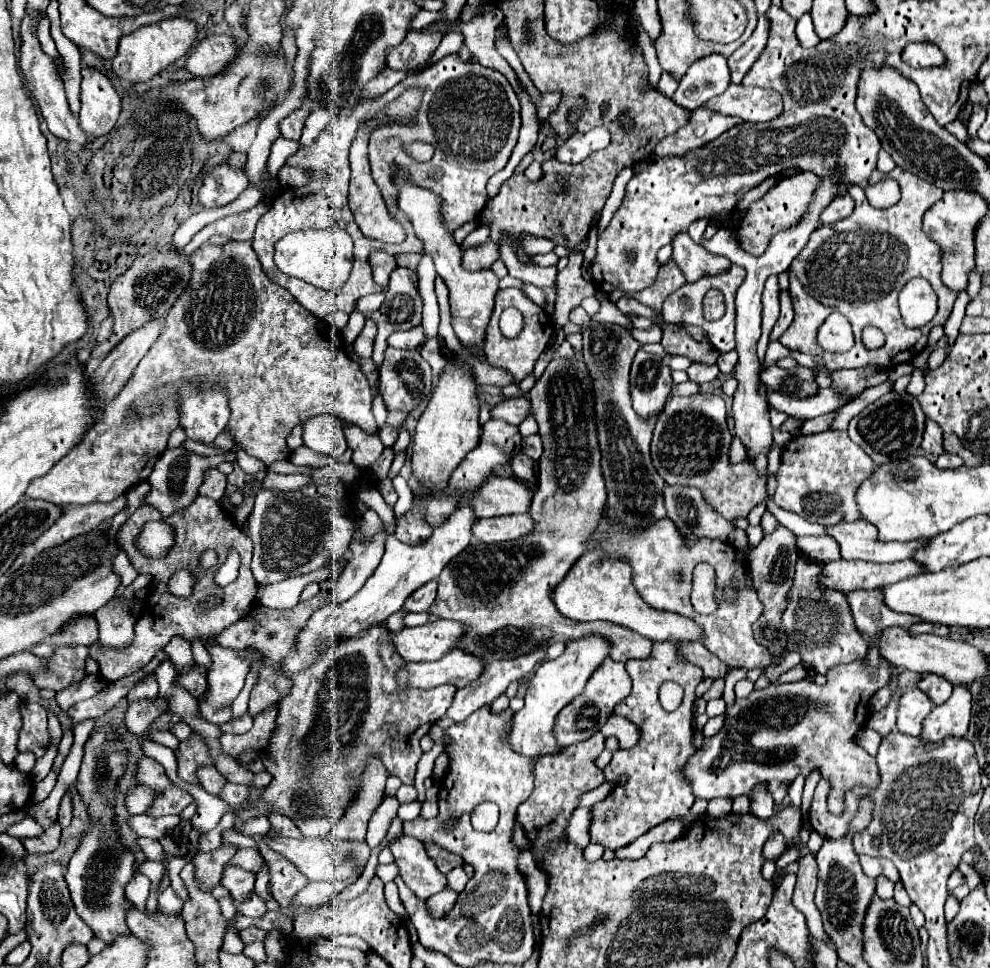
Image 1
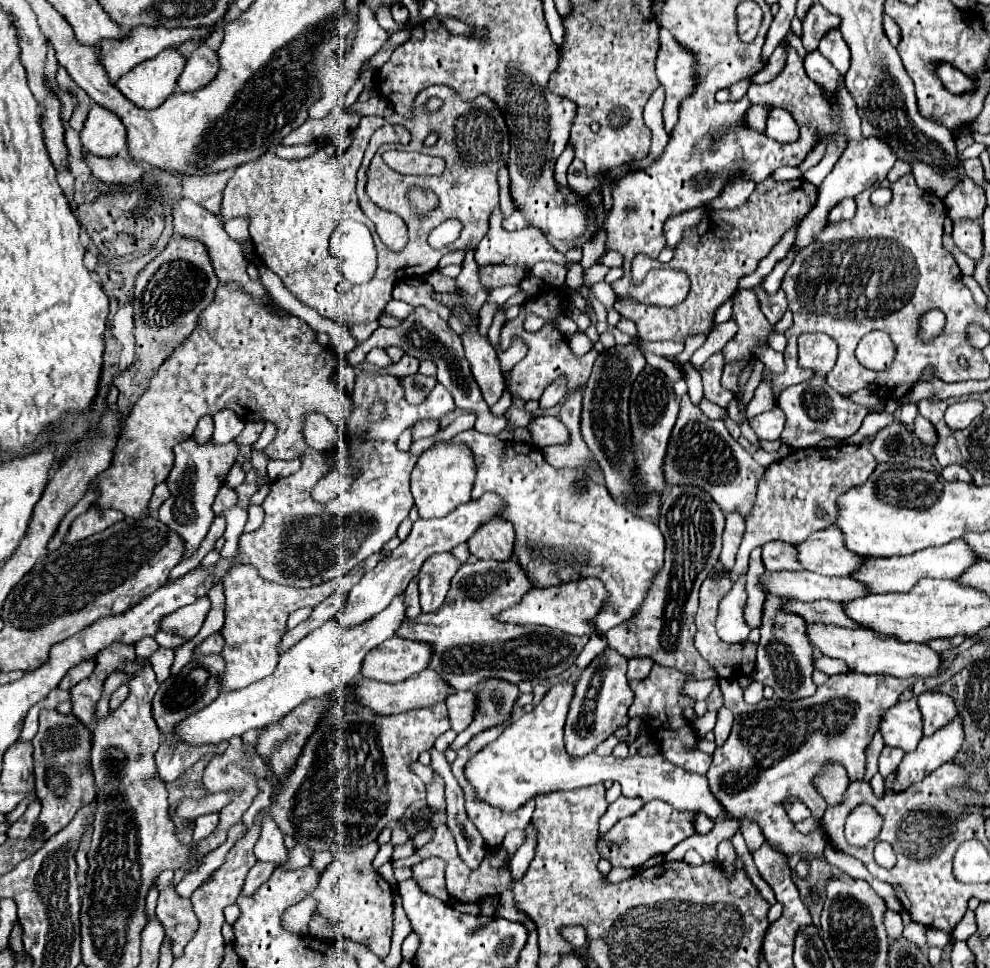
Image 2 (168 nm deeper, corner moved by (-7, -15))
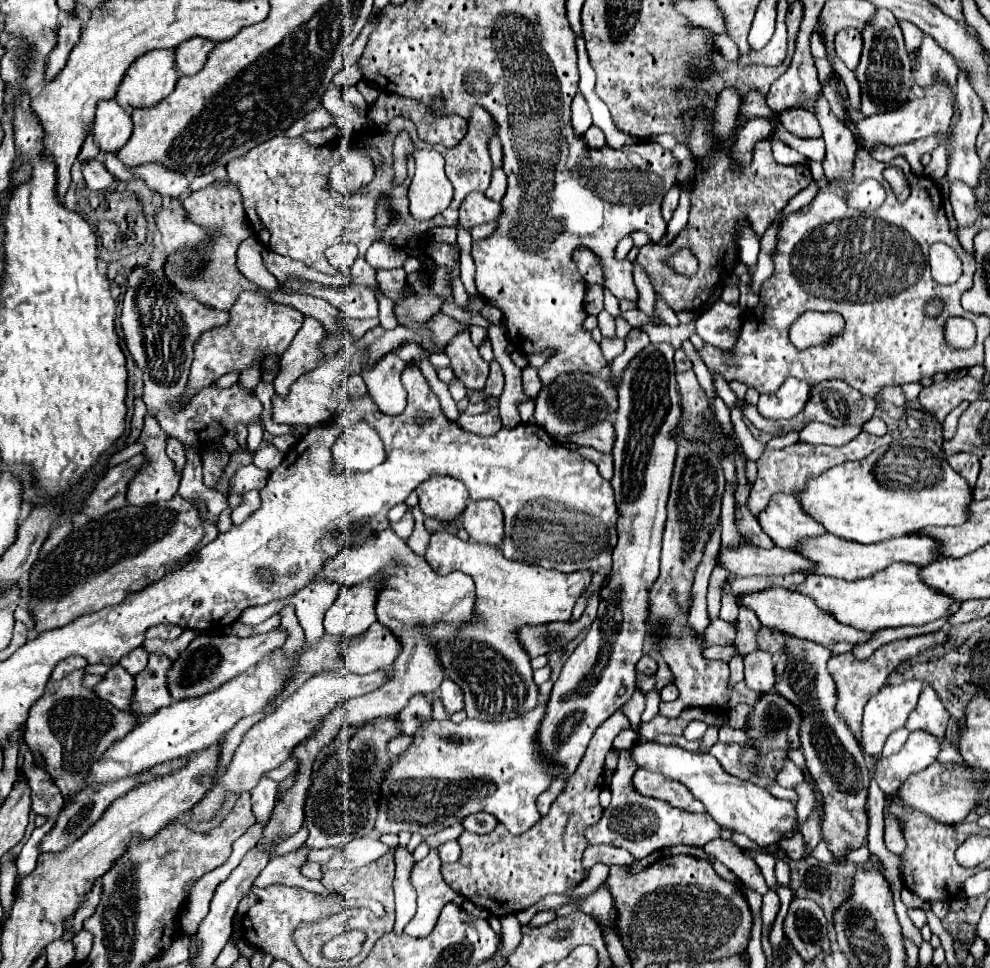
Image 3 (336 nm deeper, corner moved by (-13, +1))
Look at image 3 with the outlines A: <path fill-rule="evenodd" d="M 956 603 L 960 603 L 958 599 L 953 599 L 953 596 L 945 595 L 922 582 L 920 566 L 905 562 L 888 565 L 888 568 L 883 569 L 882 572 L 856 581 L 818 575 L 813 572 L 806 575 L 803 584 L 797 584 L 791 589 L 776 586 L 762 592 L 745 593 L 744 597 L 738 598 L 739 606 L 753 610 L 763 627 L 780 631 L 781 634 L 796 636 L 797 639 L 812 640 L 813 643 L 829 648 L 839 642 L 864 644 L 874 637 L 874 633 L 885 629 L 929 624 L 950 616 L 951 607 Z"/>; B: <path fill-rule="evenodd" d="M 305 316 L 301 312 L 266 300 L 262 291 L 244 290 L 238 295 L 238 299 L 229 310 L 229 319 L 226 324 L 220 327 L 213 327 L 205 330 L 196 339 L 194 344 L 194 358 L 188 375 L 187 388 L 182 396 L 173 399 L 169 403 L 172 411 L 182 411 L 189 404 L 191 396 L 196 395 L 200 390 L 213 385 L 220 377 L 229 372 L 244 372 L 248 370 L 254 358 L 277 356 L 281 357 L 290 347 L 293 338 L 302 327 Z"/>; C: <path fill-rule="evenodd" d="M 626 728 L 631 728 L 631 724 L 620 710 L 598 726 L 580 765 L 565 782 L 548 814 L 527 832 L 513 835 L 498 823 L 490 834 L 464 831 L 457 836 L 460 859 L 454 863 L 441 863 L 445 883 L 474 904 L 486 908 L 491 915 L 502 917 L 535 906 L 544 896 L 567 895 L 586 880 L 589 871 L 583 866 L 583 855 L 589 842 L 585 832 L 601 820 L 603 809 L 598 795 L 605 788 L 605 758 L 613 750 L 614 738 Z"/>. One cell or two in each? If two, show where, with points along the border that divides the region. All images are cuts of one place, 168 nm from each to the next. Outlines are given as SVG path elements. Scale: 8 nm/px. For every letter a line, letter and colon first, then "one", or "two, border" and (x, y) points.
A: two, border (790, 590), (808, 595), (822, 610), (832, 614), (841, 622), (873, 633)
B: one
C: one

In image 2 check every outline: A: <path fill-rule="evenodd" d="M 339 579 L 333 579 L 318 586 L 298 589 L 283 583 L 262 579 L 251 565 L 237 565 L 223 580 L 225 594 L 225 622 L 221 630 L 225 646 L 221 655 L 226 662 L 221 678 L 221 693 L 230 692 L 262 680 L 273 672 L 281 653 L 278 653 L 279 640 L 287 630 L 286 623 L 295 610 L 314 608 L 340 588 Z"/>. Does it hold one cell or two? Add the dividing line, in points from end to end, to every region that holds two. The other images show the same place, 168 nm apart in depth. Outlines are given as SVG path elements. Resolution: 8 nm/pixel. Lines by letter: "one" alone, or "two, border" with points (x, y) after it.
A: one

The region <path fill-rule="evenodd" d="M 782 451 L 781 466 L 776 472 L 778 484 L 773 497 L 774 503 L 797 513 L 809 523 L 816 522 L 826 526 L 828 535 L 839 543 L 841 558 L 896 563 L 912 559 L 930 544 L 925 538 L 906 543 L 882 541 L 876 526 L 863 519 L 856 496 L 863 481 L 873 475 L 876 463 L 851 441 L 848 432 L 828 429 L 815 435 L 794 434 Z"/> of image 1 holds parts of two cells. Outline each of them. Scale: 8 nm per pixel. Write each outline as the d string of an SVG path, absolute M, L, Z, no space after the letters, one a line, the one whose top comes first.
M828 429L815 435L794 434L791 442L782 451L781 466L776 472L777 490L773 497L778 507L797 513L809 523L816 522L826 527L863 519L856 496L863 481L873 475L876 463L863 449L851 441L848 432Z
M866 519L827 527L827 532L837 540L841 558L846 560L896 563L912 559L930 544L925 538L906 543L882 541L876 526Z

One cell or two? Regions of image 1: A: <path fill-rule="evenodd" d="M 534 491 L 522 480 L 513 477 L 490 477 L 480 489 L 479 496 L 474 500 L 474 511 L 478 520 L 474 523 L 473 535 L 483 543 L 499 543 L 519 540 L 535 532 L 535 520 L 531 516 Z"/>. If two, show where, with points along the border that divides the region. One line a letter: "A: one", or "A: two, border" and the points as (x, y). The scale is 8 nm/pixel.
A: two, border (529, 512), (503, 515), (478, 518)

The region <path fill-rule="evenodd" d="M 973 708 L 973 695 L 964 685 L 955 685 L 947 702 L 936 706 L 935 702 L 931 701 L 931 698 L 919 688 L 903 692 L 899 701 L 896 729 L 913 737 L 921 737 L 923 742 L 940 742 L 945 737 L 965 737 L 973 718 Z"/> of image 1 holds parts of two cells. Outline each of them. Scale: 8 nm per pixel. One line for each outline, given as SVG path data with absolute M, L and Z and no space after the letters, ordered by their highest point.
M955 685L947 702L936 705L923 723L923 742L965 737L973 718L974 698L967 686Z
M919 688L903 692L899 701L896 729L913 737L920 737L923 723L933 708L935 708L935 702Z

